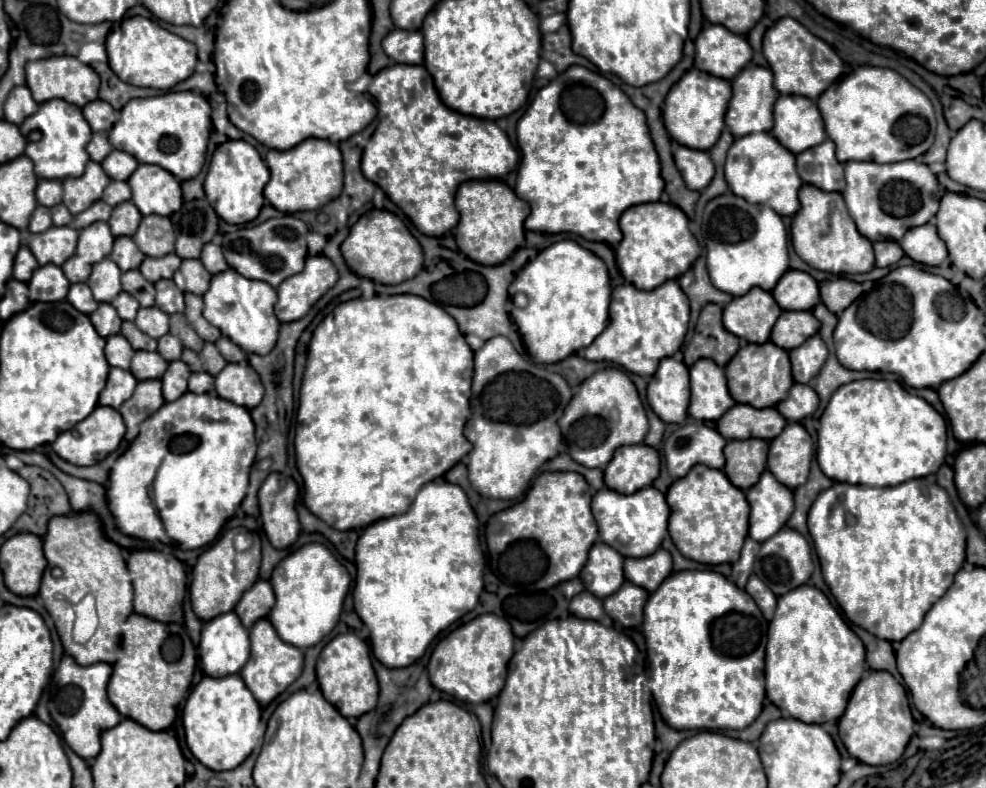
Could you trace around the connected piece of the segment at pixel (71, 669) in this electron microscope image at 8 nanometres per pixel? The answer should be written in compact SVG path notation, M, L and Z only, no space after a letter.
M65 655L59 663L59 669L53 675L51 685L51 699L47 703L49 713L57 727L63 733L67 745L83 759L93 759L101 751L101 733L111 729L121 721L121 715L107 699L107 683L111 677L109 663L93 663L93 665L79 665L73 657Z

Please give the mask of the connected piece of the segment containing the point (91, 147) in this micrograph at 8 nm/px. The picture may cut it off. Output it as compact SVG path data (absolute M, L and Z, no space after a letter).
M93 133L93 139L91 143L87 145L87 151L89 151L89 157L97 163L101 163L109 153L111 153L111 143L107 139L107 133Z

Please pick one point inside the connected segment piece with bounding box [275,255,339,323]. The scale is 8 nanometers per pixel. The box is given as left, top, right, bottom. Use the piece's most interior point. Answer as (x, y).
(297, 294)

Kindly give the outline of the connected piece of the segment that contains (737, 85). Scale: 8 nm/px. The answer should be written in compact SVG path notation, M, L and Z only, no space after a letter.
M747 65L733 81L733 97L729 101L727 113L725 113L725 125L733 133L733 137L743 137L749 133L759 131L771 131L773 127L773 103L779 97L777 89L773 87L773 73L771 69L759 67L759 65Z

